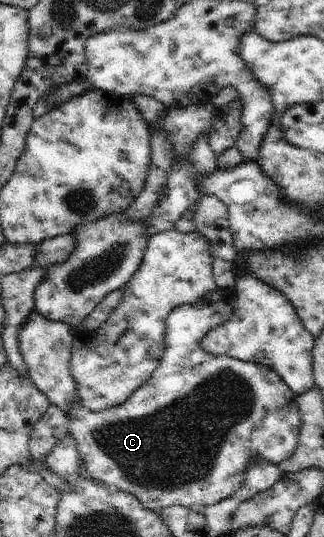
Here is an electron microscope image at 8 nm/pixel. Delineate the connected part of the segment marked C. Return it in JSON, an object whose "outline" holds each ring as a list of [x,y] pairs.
{"outline":[[[226,287],[211,290],[205,294],[201,301],[195,303],[186,303],[174,308],[174,310],[166,317],[167,326],[165,334],[164,354],[160,359],[158,368],[153,372],[150,380],[147,380],[128,400],[125,404],[108,410],[93,413],[84,406],[72,405],[69,413],[66,413],[68,420],[69,435],[74,438],[77,443],[78,456],[80,464],[84,465],[86,472],[91,475],[91,480],[100,480],[102,484],[106,484],[110,489],[121,490],[133,494],[144,507],[158,512],[160,514],[165,508],[180,505],[181,507],[199,507],[205,508],[210,505],[218,504],[220,501],[231,497],[245,482],[245,473],[252,465],[257,463],[272,463],[277,465],[279,462],[285,461],[294,454],[299,441],[299,432],[301,427],[301,414],[297,401],[297,394],[294,394],[286,383],[280,378],[280,375],[270,367],[260,363],[250,361],[241,361],[230,357],[213,357],[211,354],[204,352],[199,347],[199,340],[209,333],[214,327],[222,324],[224,320],[229,319],[234,310],[234,303],[237,301],[235,295],[235,287]]]}

